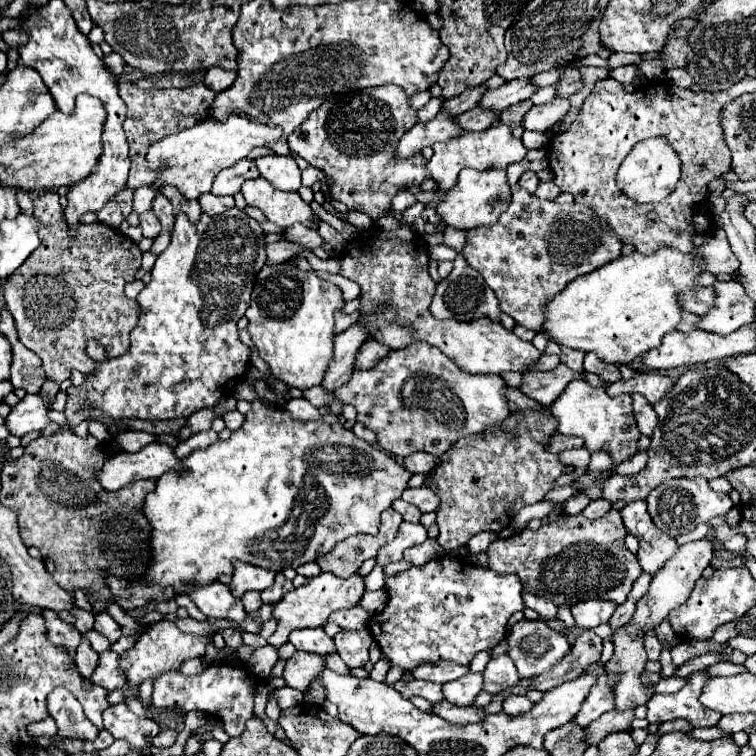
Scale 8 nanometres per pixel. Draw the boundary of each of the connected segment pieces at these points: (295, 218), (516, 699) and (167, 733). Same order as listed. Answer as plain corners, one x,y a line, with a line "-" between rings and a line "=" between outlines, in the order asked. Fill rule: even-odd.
264,177
246,181
242,185
242,195
248,205
258,207
264,217
278,227
302,223
310,229
318,229
320,225
320,217
314,215
310,205
304,203
296,191
282,191
=
508,695
504,699
504,713
508,715
522,715
526,713
528,709
532,709
532,701
528,701
528,697
524,695
=
164,729
164,731
160,731
160,733
154,737
152,745
154,745
154,747
172,747
172,745
176,743
176,737
178,737
176,731

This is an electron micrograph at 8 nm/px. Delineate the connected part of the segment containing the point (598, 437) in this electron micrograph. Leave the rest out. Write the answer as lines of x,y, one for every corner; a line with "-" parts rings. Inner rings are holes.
574,379
566,385
566,389
560,393
560,397
552,403
550,411
558,419
558,431
562,435
582,437
584,447
590,453
604,449
612,457
614,465
618,465
626,459
632,459
638,453
640,431
634,421
630,395
608,397
604,387
590,387
584,379

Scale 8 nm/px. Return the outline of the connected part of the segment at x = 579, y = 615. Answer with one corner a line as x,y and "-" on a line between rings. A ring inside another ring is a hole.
588,599
574,603
570,607
572,617
580,629
594,629
600,623
606,623
612,617
614,609
616,609
614,601
604,601
604,599

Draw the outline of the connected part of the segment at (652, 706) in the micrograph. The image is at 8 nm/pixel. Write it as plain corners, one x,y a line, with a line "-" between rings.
704,671
690,675
690,681
680,689
678,693
670,695
654,695
646,707
648,715
646,719
650,723
664,723
674,719
688,719
694,727
714,727
720,721
720,713
714,713
700,705
698,697
702,693
702,685
708,681

